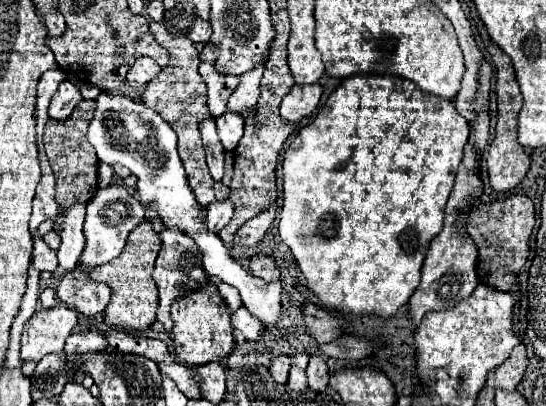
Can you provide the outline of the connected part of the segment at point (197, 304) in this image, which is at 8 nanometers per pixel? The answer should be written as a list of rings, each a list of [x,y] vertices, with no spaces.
[[[213,282],[203,286],[201,290],[189,294],[187,298],[175,300],[171,306],[171,318],[173,318],[173,342],[175,342],[175,354],[179,362],[187,366],[203,366],[209,362],[221,362],[229,356],[233,348],[233,328],[231,328],[231,316],[229,308],[219,296],[219,290]]]

